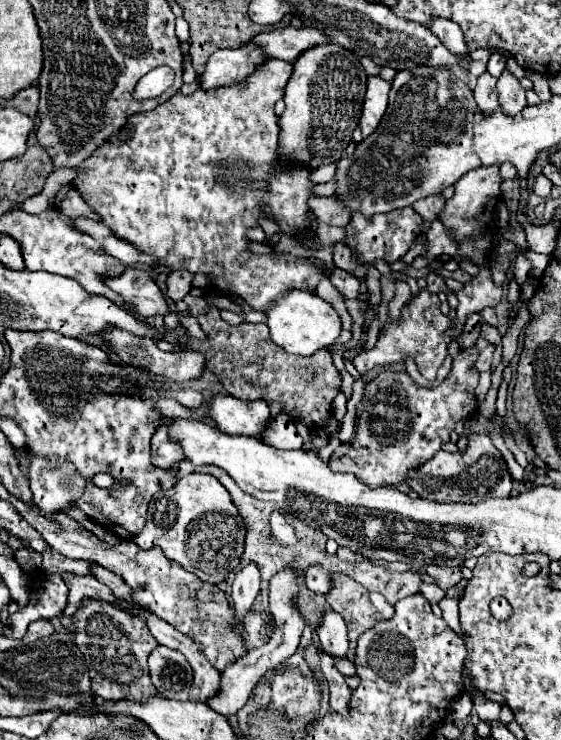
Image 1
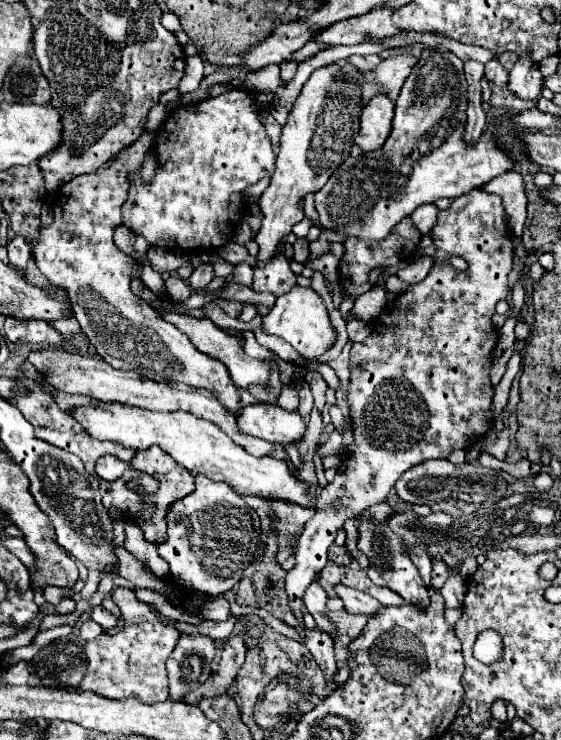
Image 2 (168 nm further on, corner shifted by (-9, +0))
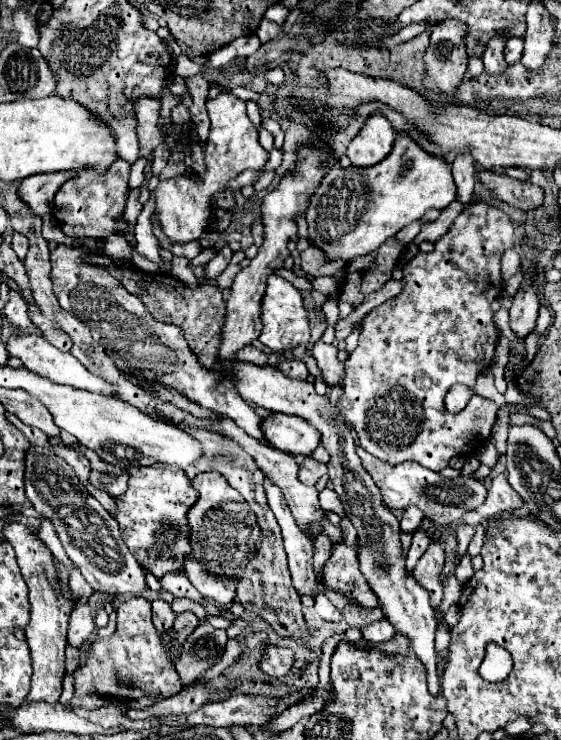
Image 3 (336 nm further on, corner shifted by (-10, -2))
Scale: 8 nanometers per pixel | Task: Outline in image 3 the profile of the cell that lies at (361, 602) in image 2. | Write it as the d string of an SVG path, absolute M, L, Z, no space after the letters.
M378 620L378 622L372 622L370 626L366 626L362 630L362 636L370 644L382 644L382 642L388 642L394 638L394 630L392 630L392 624L388 624L388 620Z

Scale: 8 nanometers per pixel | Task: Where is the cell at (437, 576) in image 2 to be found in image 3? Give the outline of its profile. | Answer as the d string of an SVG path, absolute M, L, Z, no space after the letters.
M432 542L424 556L418 560L418 566L414 568L414 580L428 590L430 594L430 604L432 608L438 608L442 600L442 582L440 574L446 562L446 554L440 542Z

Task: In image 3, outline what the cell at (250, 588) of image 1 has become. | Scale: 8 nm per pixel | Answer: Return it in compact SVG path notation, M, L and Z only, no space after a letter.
M196 684L196 686L190 686L190 688L182 690L180 694L174 694L170 698L166 698L166 700L156 702L154 706L150 706L146 710L130 710L128 708L126 716L130 720L146 720L146 718L162 718L162 716L180 716L180 714L196 712L208 700L210 700L210 694L208 694L206 684Z

